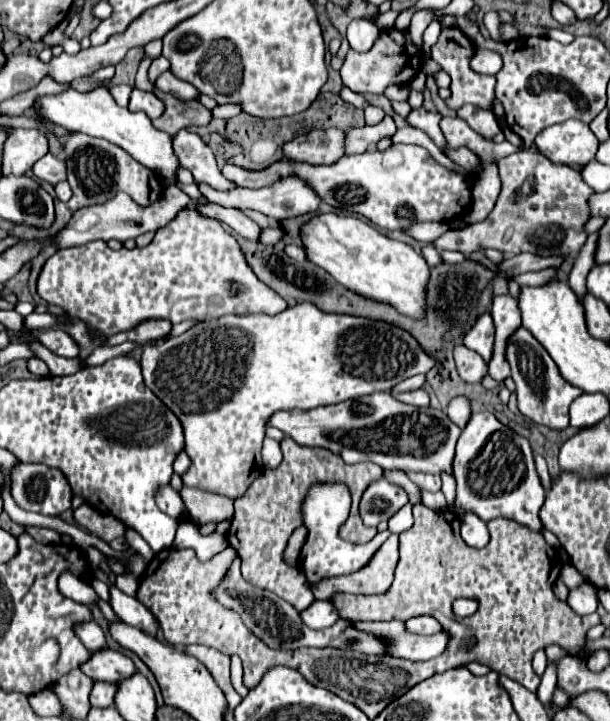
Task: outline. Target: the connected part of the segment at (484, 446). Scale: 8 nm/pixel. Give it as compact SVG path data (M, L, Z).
M491 412L473 414L461 432L453 460L453 474L457 480L457 494L449 510L457 512L457 516L463 518L467 512L475 512L483 522L507 518L525 524L535 532L543 530L539 510L545 500L545 490L535 472L531 446L527 438L501 424Z

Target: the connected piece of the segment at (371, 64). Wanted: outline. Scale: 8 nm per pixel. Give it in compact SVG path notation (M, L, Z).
M389 28L381 32L381 38L375 42L375 46L369 52L359 54L355 50L349 50L341 66L341 78L343 84L355 92L383 94L383 90L391 84L409 84L415 78L419 66L421 66L421 50L413 46L409 34Z

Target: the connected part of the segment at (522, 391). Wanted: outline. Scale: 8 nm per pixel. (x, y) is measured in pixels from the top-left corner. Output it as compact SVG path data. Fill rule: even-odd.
M517 328L511 334L511 340L507 340L507 362L511 366L511 378L517 386L517 398L519 398L519 410L527 418L531 418L537 424L545 424L553 430L563 430L569 426L569 406L575 398L583 394L581 388L567 384L559 376L559 370L547 350L527 332L527 328Z

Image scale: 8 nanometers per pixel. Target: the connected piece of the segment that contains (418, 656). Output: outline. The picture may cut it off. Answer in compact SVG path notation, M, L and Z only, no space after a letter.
M391 620L391 622L357 622L359 630L379 634L389 640L389 652L391 656L407 658L413 662L425 662L431 658L437 658L447 648L447 632L441 630L433 636L417 636L405 632L403 622Z

